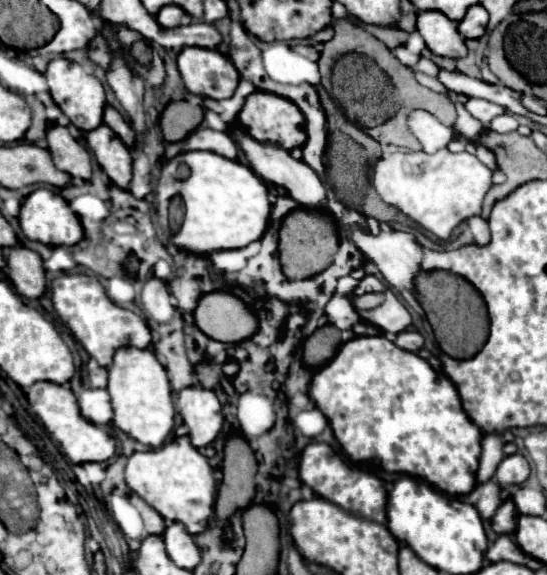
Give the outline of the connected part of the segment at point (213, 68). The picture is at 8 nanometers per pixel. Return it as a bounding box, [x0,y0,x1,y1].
[177,47,239,99]

